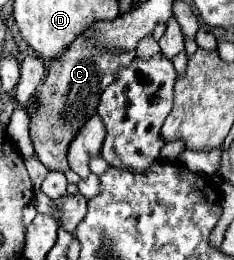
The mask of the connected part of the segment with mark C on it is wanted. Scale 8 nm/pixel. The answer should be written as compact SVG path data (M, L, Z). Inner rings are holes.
M84 35L76 37L74 43L62 51L62 55L50 63L48 75L40 85L40 97L38 97L38 109L30 119L32 127L32 143L38 159L52 171L68 171L66 151L68 143L72 141L72 135L80 129L80 123L88 119L88 115L96 113L100 95L112 79L116 79L116 71L124 63L132 63L136 57L136 51L94 51L86 47Z

